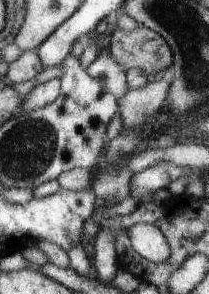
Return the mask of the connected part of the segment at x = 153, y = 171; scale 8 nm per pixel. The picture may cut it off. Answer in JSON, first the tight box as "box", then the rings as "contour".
{"box":[132,164,183,202],"contour":[[[157,164],[141,170],[139,173],[134,174],[132,179],[132,194],[135,202],[141,202],[140,193],[153,192],[161,188],[167,189],[169,184],[176,179],[179,179],[183,174],[181,167],[174,165]]]}

